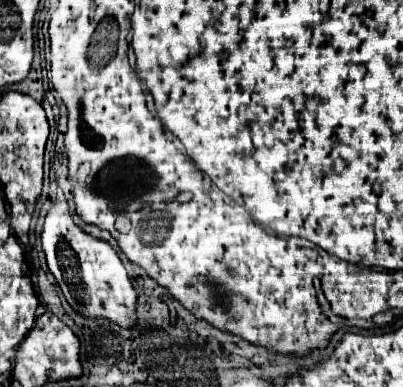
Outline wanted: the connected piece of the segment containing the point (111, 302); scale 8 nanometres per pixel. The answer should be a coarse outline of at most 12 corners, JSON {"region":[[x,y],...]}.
{"region":[[53,203],[41,241],[67,303],[135,327],[139,295],[109,243]]}

